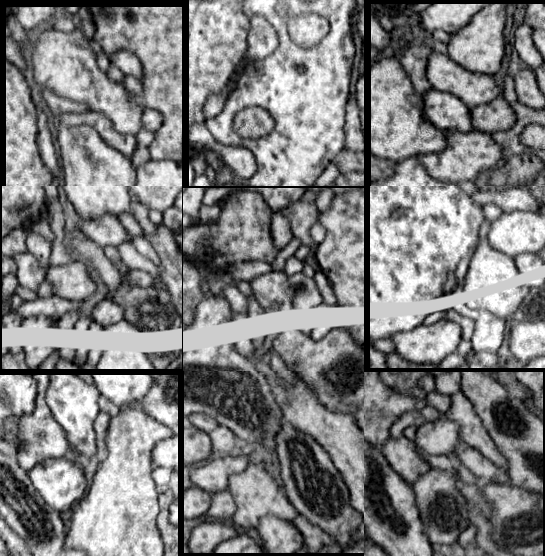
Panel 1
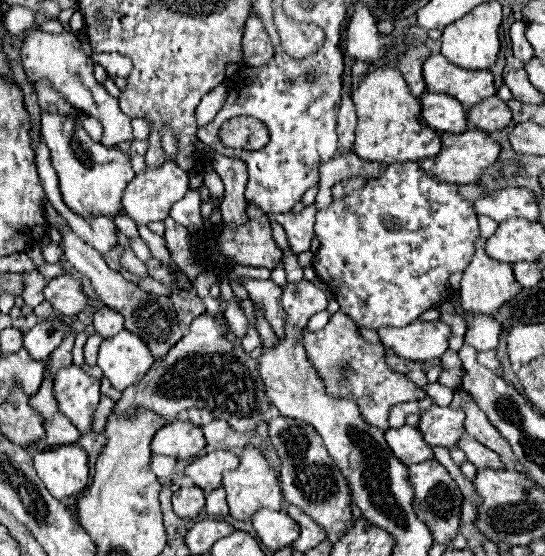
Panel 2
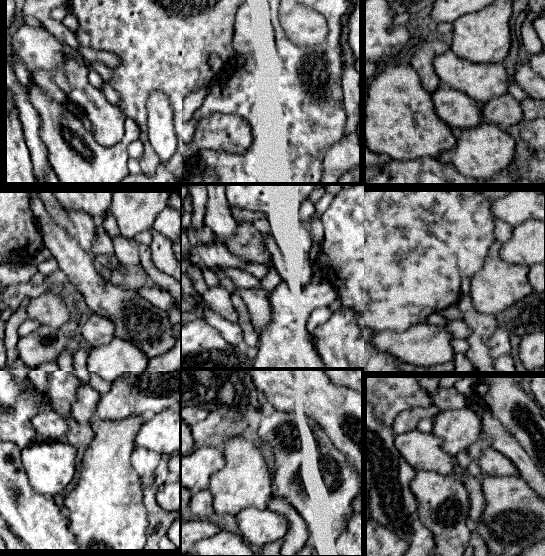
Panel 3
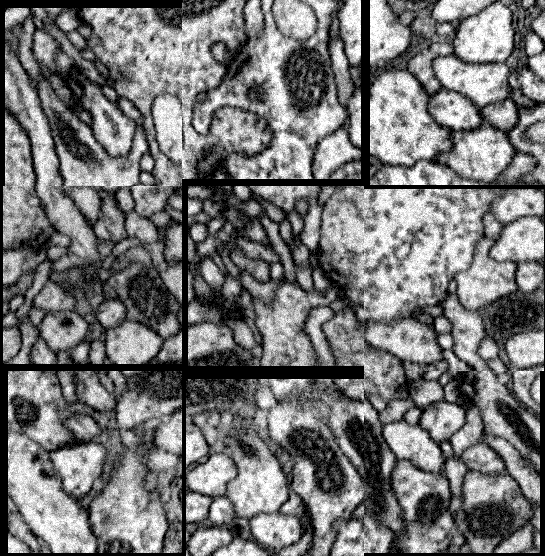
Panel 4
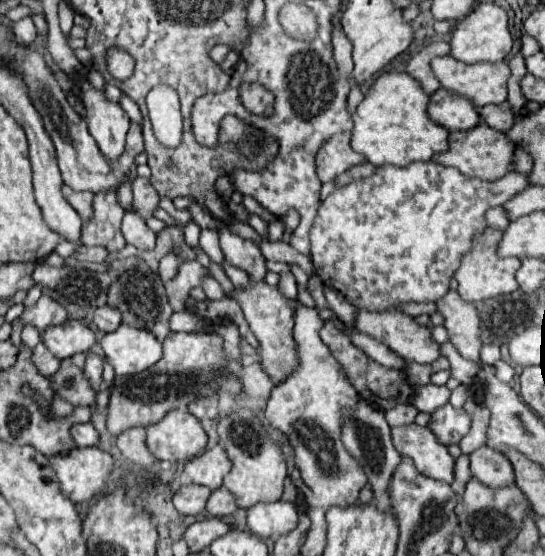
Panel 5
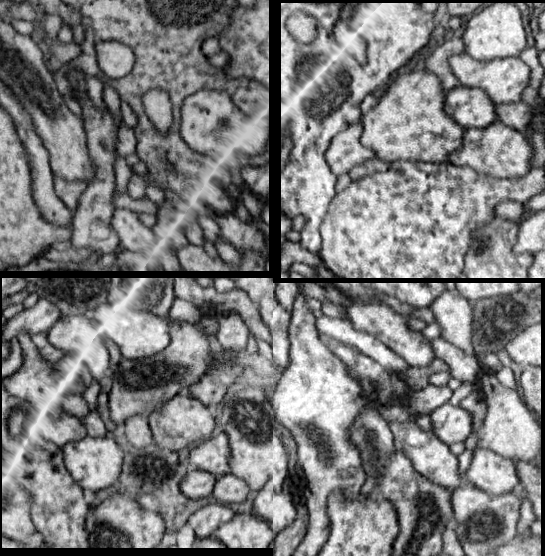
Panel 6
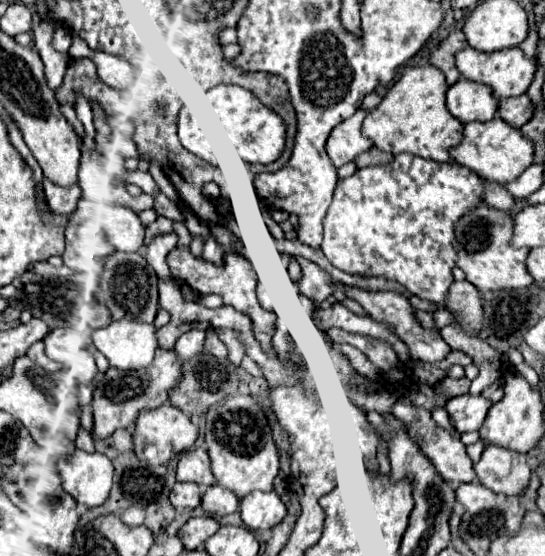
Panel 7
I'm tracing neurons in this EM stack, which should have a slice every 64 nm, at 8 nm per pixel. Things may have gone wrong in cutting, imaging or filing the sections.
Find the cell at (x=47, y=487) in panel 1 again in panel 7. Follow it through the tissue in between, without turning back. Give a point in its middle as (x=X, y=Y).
(x=88, y=476)

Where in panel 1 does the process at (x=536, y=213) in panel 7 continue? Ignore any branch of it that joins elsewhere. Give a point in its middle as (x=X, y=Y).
(x=516, y=233)

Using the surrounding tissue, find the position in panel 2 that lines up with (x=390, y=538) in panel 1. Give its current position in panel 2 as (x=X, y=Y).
(x=391, y=523)

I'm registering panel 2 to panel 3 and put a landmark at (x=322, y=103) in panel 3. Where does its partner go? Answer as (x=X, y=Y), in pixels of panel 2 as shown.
(x=316, y=109)

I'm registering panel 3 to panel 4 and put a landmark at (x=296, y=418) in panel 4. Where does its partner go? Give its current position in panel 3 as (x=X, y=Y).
(x=288, y=409)

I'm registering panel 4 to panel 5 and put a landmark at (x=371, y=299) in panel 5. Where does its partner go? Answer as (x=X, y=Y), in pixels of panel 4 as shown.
(x=369, y=302)

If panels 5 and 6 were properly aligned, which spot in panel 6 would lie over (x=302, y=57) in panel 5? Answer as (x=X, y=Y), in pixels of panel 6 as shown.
(x=308, y=65)

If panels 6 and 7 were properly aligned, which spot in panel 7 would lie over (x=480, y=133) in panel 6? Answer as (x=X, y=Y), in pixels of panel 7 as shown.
(x=474, y=129)

